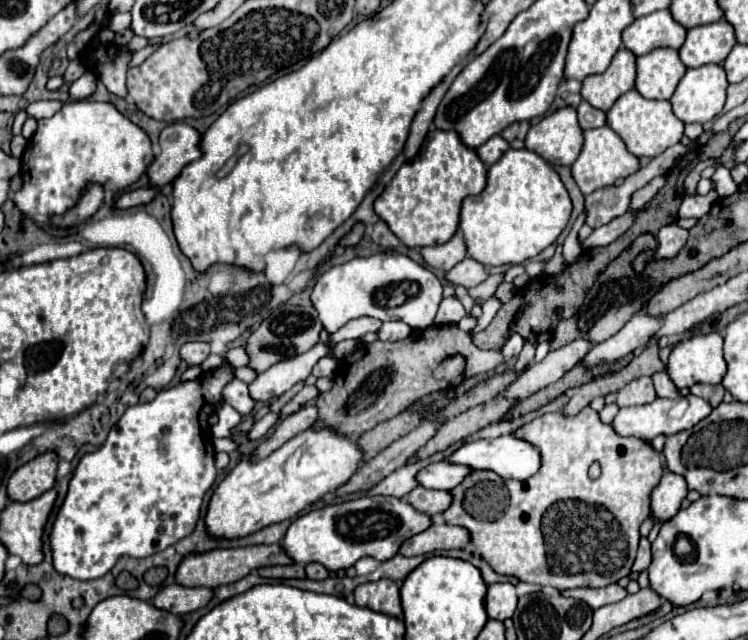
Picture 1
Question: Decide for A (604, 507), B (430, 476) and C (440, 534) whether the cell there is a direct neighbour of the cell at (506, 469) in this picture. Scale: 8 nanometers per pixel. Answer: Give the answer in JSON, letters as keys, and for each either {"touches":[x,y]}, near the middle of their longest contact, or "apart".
{"A":{"touches":[513,478]},"B":{"touches":[461,463]},"C":"apart"}

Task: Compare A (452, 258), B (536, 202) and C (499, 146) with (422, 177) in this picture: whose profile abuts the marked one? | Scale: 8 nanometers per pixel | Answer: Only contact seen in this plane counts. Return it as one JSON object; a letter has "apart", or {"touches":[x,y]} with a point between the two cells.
{"A":{"touches":[441,243]},"B":{"touches":[470,195]},"C":{"touches":[480,159]}}

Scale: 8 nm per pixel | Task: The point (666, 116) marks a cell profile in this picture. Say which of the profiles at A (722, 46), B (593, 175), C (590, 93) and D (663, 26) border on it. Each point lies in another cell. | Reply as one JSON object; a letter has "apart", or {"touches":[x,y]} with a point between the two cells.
{"A":"apart","B":{"touches":[624,142]},"C":{"touches":[617,99]},"D":"apart"}

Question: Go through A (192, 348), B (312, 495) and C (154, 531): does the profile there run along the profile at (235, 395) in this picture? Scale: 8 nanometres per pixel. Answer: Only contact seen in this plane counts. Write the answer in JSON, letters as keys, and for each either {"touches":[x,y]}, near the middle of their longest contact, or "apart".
{"A":"apart","B":"apart","C":{"touches":[223,389]}}

